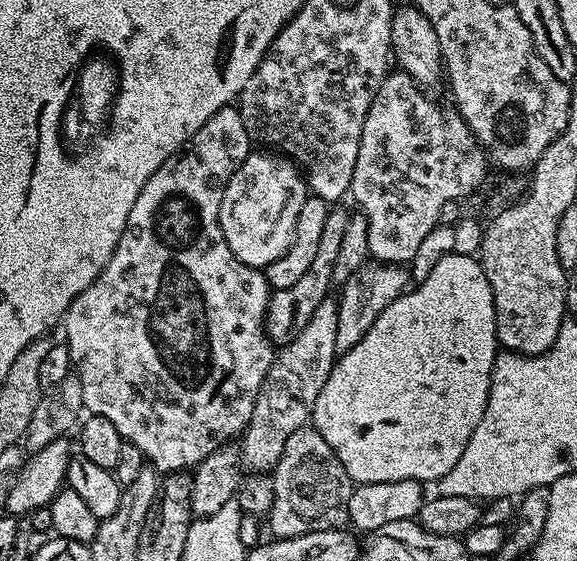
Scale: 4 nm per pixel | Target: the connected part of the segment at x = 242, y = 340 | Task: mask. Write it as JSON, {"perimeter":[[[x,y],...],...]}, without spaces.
{"perimeter":[[[233,105],[219,109],[215,117],[206,121],[203,129],[199,129],[199,133],[189,139],[183,153],[171,156],[163,161],[163,165],[159,165],[159,169],[155,169],[155,173],[151,173],[147,185],[143,185],[143,193],[139,193],[139,197],[135,197],[135,205],[131,205],[127,225],[119,237],[119,245],[115,245],[113,256],[95,282],[71,301],[63,316],[63,342],[69,347],[72,370],[82,382],[84,410],[89,415],[107,417],[107,421],[111,421],[111,425],[119,429],[124,442],[139,445],[146,464],[158,473],[188,472],[198,467],[211,453],[215,453],[215,449],[232,444],[251,421],[259,389],[273,365],[275,344],[265,330],[265,310],[269,308],[271,294],[265,272],[243,265],[243,261],[239,261],[235,253],[231,253],[231,245],[227,245],[227,237],[223,237],[223,229],[219,225],[219,205],[223,205],[223,189],[227,189],[227,181],[231,181],[235,169],[243,165],[250,153],[251,140],[247,125],[243,125],[240,110]]]}

